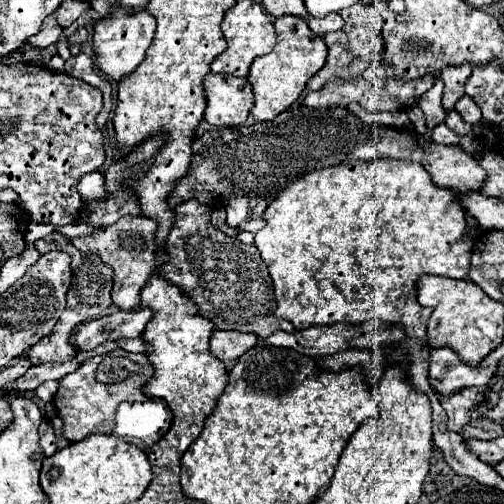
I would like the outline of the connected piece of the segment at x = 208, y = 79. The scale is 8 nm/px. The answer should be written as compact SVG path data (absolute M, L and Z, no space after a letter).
M208 73L204 77L204 95L204 119L214 127L242 125L254 105L252 87L244 77Z

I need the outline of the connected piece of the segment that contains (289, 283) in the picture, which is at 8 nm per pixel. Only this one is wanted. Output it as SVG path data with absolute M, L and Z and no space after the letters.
M370 159L370 161L346 161L328 169L320 169L320 171L312 171L300 179L296 179L294 183L290 183L284 191L280 191L276 195L276 199L268 205L268 209L264 211L264 221L266 227L260 229L256 233L256 247L262 255L262 261L266 263L272 279L274 279L274 287L276 287L276 301L278 301L278 309L276 315L290 321L296 329L304 329L310 325L332 325L338 321L344 323L362 323L368 319L380 319L384 323L402 323L406 327L406 335L408 337L418 337L418 339L426 339L426 323L430 317L430 309L422 309L416 301L416 281L422 273L430 273L430 275L440 275L440 277L452 277L452 279L462 279L468 275L470 269L470 255L472 255L472 243L466 237L466 211L464 207L458 203L458 193L452 189L442 189L436 187L430 181L428 171L424 171L424 167L420 167L420 163L416 161L396 161L396 159Z

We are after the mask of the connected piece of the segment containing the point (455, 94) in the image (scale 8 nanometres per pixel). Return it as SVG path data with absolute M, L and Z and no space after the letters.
M470 63L442 69L442 81L444 81L444 93L442 95L444 95L444 109L446 111L454 109L456 101L464 95L464 83L466 83L470 73L472 73Z

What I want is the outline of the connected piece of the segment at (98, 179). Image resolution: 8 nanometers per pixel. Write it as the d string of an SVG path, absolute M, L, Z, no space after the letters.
M94 171L94 173L86 173L80 183L78 183L78 193L84 201L94 201L100 197L106 197L106 185L104 185L104 177Z

